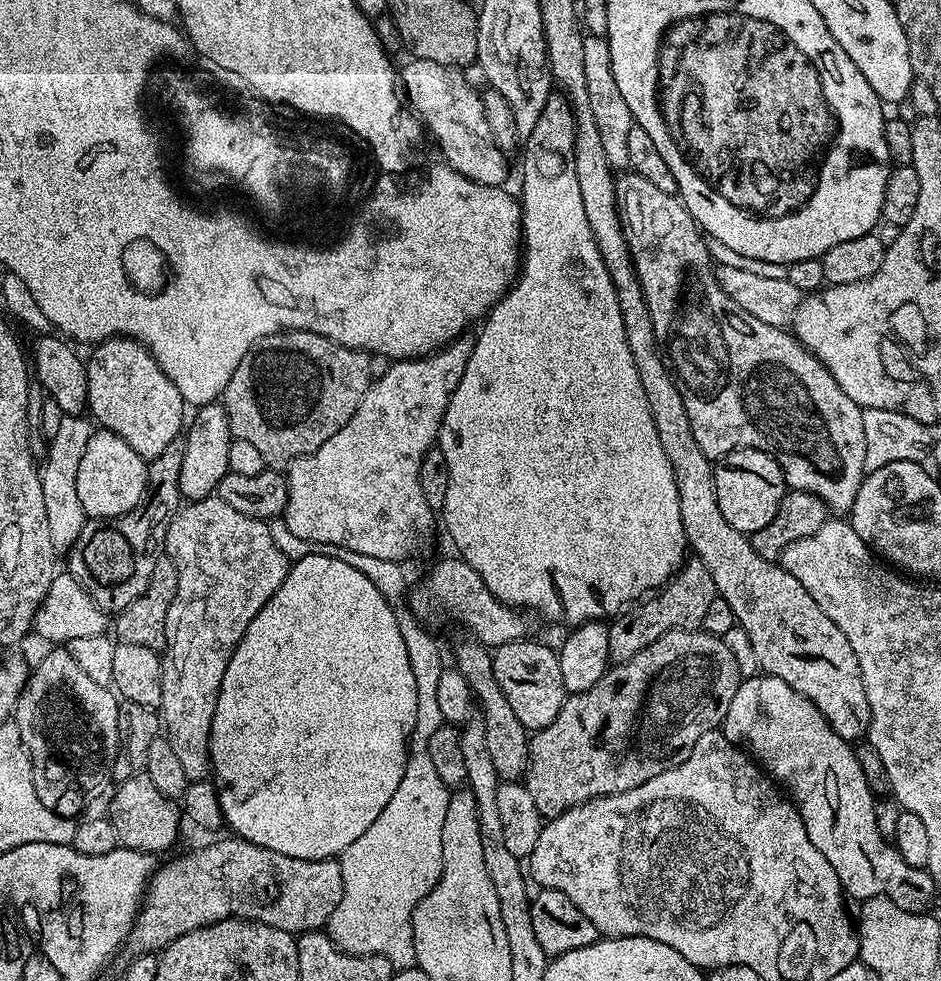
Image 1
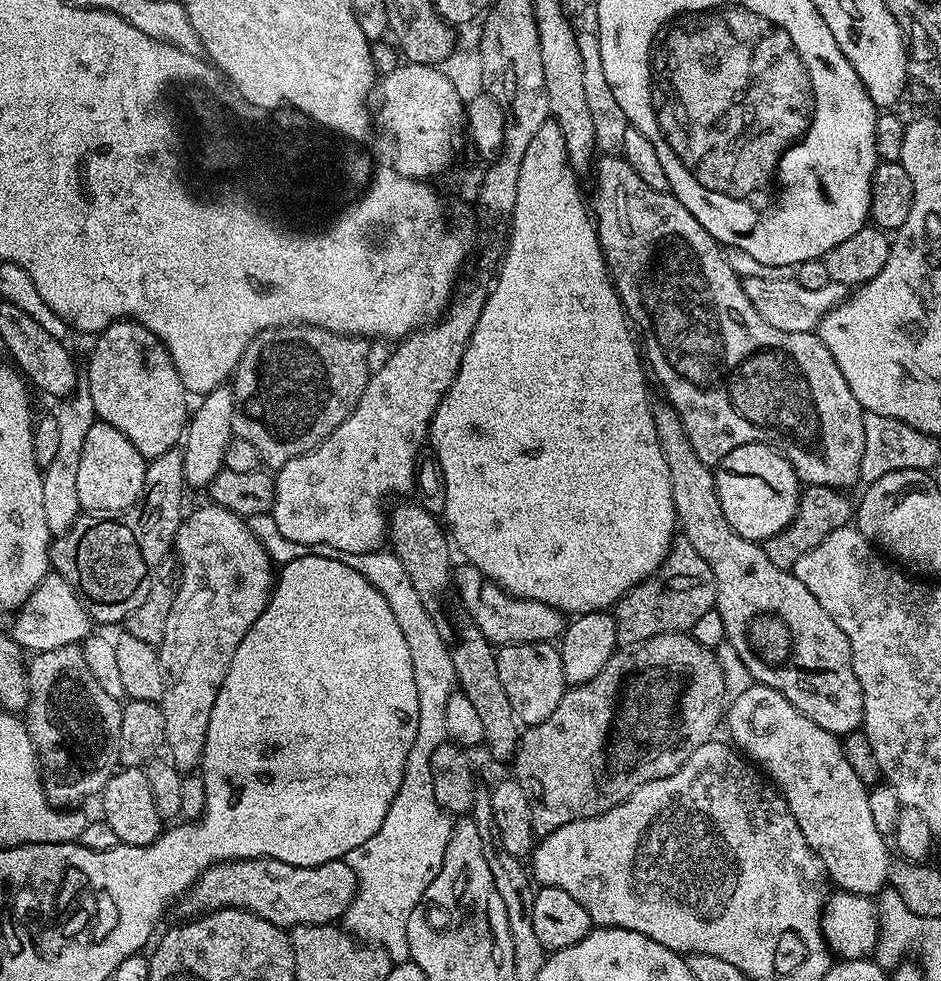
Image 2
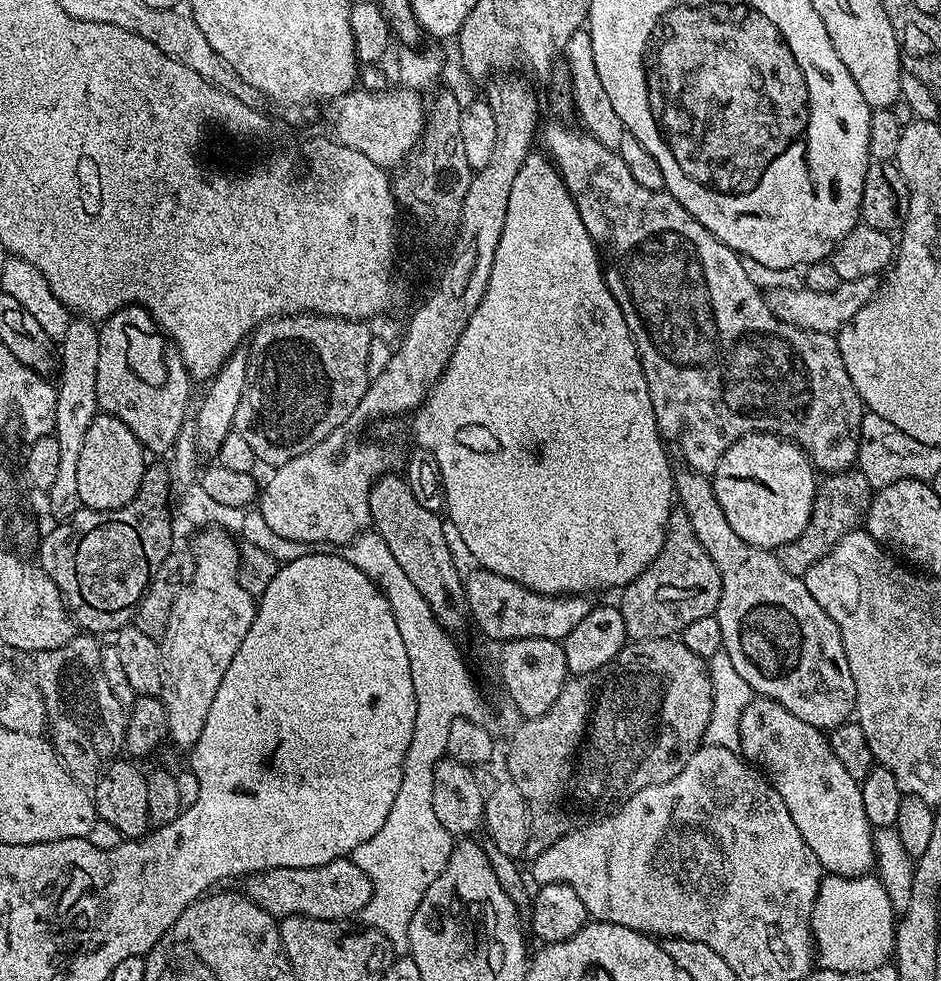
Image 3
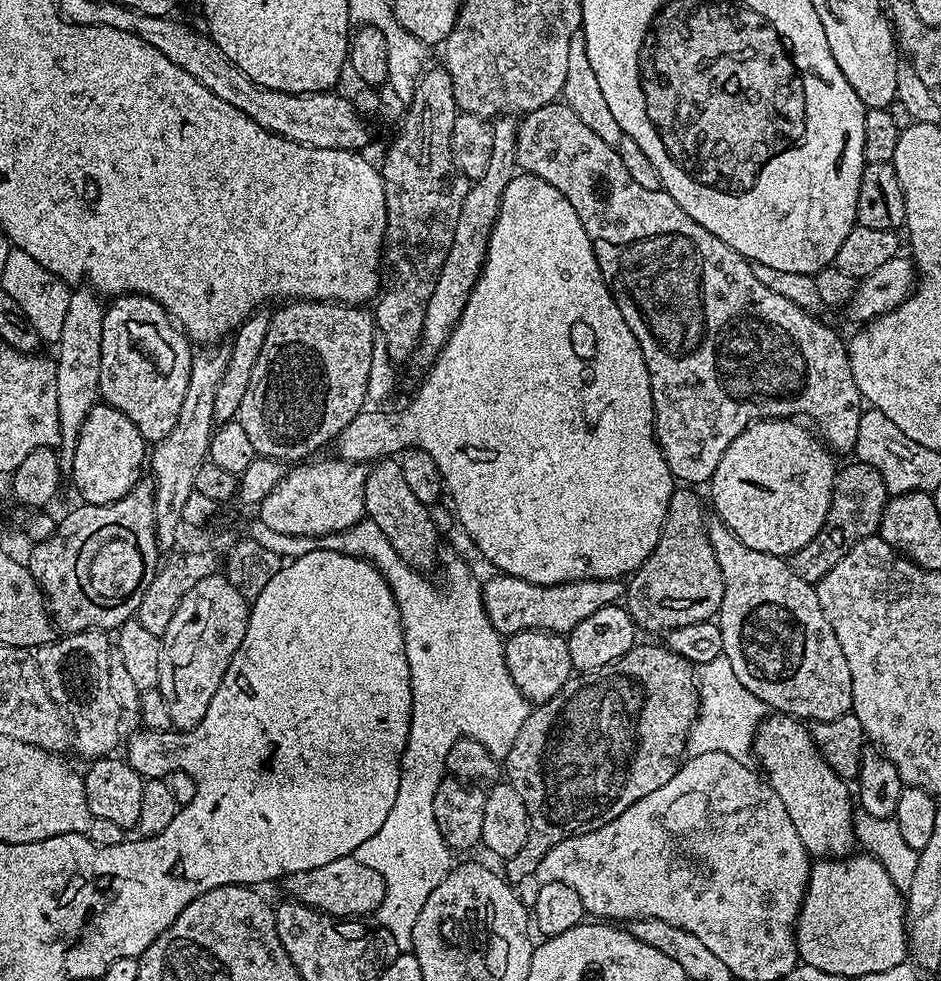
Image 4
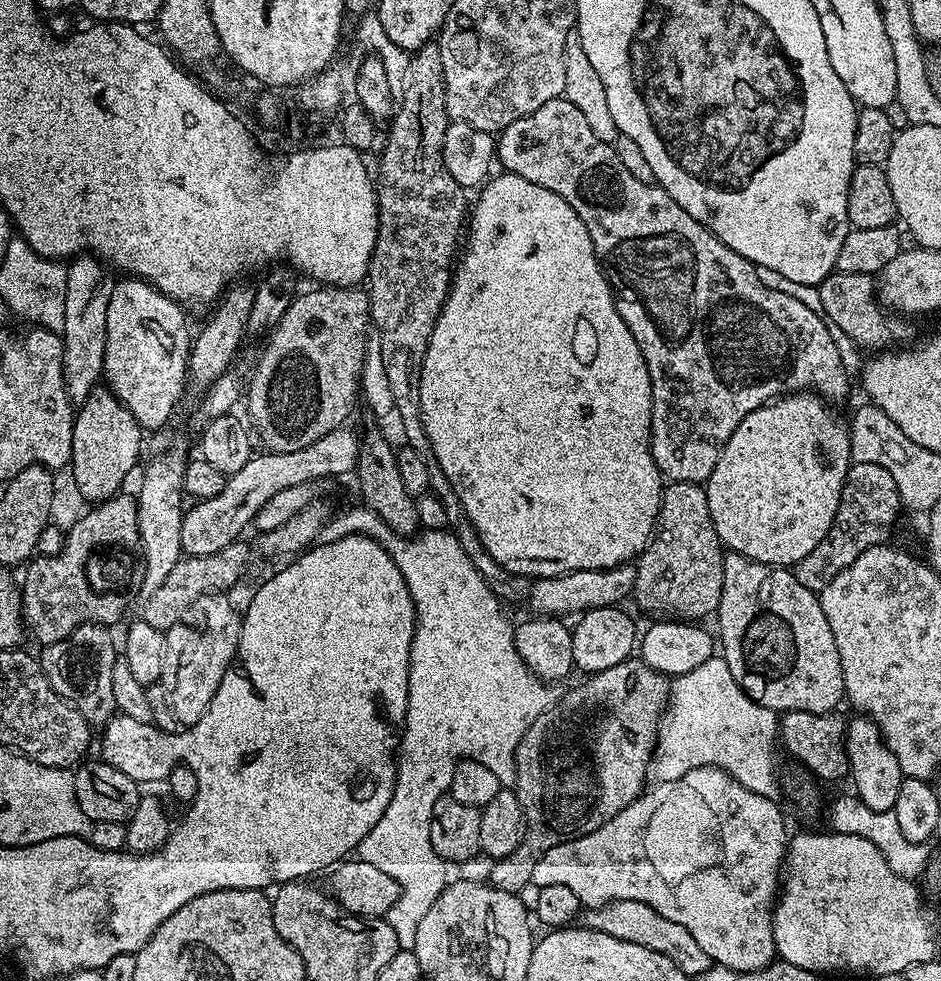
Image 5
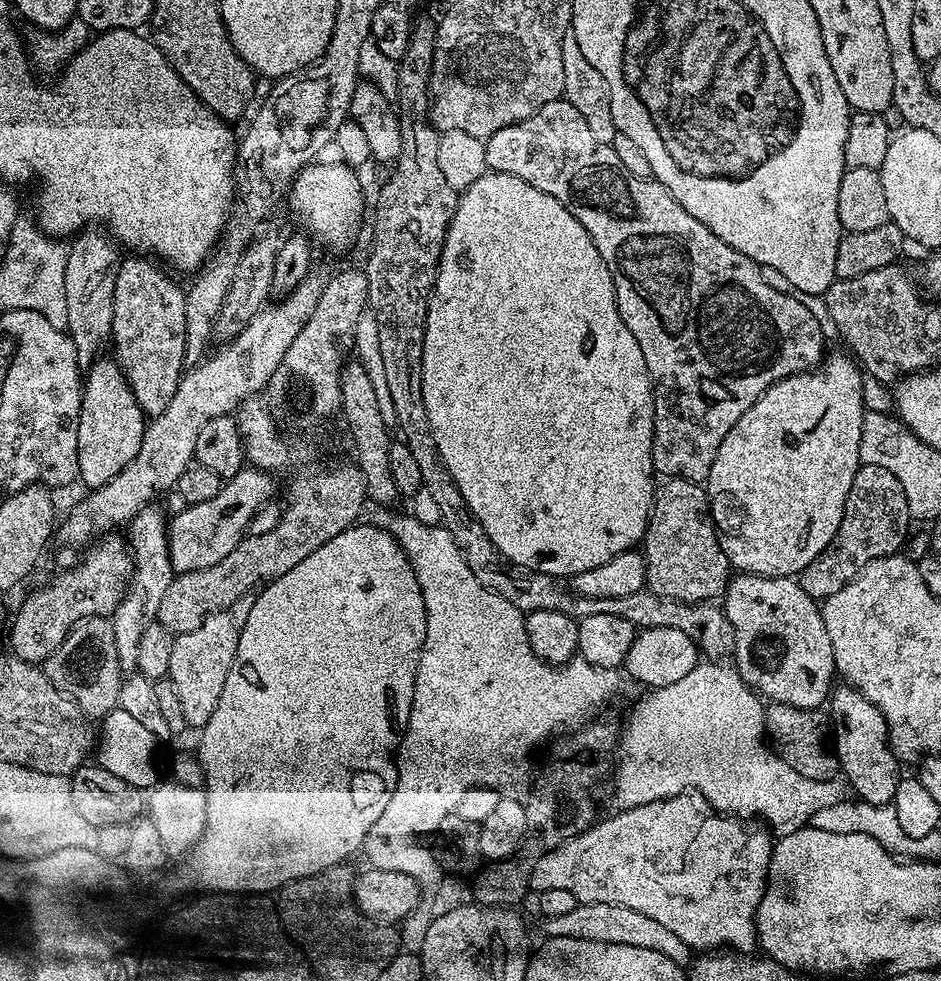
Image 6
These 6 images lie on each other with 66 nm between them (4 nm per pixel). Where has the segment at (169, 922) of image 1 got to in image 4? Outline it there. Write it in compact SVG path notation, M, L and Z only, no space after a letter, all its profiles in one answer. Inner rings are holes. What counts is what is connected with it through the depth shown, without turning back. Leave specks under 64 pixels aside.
M355 855L326 862L326 866L316 866L314 870L290 874L284 877L282 887L300 904L341 918L364 918L367 912L368 915L375 913L382 906L382 898L386 898L386 882L382 880L382 874L370 870L370 866L362 866Z

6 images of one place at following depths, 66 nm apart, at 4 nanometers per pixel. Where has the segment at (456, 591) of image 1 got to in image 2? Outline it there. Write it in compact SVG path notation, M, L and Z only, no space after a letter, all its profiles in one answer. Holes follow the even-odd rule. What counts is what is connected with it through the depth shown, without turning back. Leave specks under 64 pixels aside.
M464 562L455 569L454 583L457 592L460 593L462 602L470 610L470 614L475 618L476 623L480 625L482 634L494 646L503 646L506 644L547 644L549 642L559 641L564 635L566 627L565 613L559 612L554 606L546 606L546 602L534 602L530 598L518 598L512 596L504 588L485 580L482 570L478 570L474 565Z

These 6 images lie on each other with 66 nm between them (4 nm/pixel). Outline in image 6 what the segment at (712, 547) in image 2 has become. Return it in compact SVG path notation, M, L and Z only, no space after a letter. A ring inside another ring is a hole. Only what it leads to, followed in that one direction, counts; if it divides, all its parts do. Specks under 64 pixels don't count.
M733 575L729 579L722 607L734 634L734 667L749 688L759 693L765 701L795 708L819 709L820 703L831 697L834 687L832 679L838 676L834 646L830 646L830 634L826 634L821 605L812 600L806 590L802 590L799 579L790 576Z

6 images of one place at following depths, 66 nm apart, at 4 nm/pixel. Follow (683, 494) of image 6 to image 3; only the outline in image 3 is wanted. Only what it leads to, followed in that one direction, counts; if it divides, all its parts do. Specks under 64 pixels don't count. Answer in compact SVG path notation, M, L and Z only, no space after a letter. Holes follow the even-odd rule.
M683 510L673 511L668 520L668 530L664 533L660 556L638 578L624 585L619 593L618 607L622 614L622 622L626 622L626 634L629 641L667 640L679 637L690 626L690 622L698 622L698 618L713 615L722 594L722 578L718 574L718 566L710 562L710 554L698 542L694 530L690 527L690 518Z

